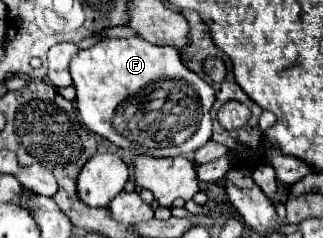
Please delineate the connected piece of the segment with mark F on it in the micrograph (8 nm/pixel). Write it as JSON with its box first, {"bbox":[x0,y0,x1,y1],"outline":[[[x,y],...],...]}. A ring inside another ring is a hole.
{"bbox":[70,36,214,156],"outline":[[[130,36],[130,38],[118,38],[118,40],[102,40],[94,46],[80,50],[72,62],[70,62],[70,74],[74,78],[74,88],[78,96],[78,112],[86,128],[94,134],[104,136],[112,144],[126,148],[134,154],[146,154],[146,156],[182,156],[192,154],[200,146],[204,146],[212,136],[212,120],[210,120],[210,108],[214,104],[214,90],[210,84],[206,84],[198,74],[188,70],[178,56],[178,50],[172,46],[154,46],[146,42],[144,38]],[[152,82],[186,82],[188,90],[180,88],[178,92],[172,92],[164,106],[156,112],[144,112],[138,126],[126,126],[128,122],[124,110],[120,112],[118,106],[138,96],[140,90],[150,86]],[[184,130],[192,130],[190,138],[178,146],[178,134]]]}

